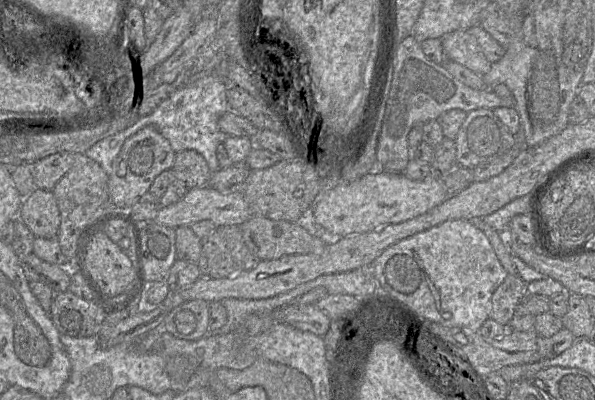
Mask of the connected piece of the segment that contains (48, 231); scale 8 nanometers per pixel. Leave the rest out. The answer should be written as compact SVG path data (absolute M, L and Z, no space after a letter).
M36 188L23 199L17 218L24 222L35 237L57 237L60 212L53 192Z

